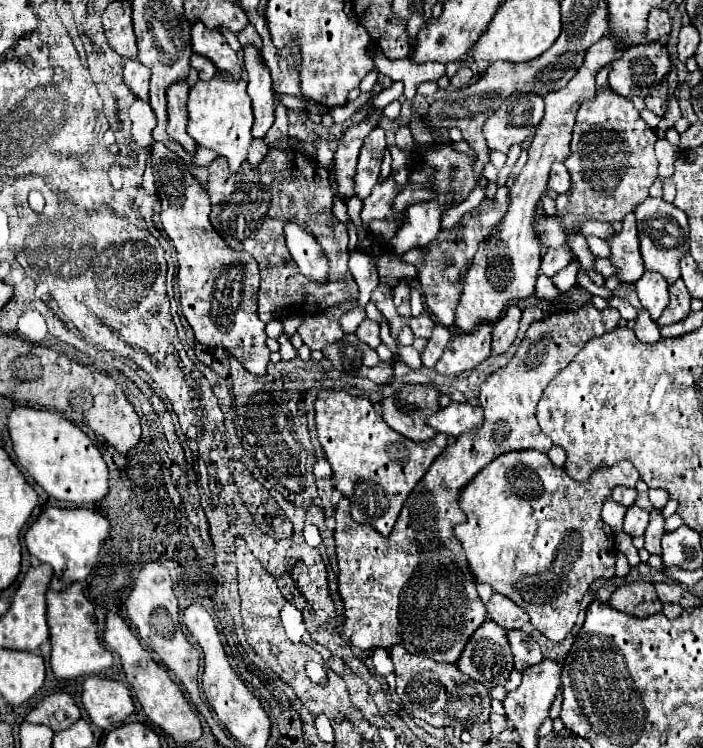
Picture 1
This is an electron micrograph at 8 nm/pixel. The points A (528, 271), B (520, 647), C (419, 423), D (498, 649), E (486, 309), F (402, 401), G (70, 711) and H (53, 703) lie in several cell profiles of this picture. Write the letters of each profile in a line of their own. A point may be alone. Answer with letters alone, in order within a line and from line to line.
A E
B
C F
D
G H

